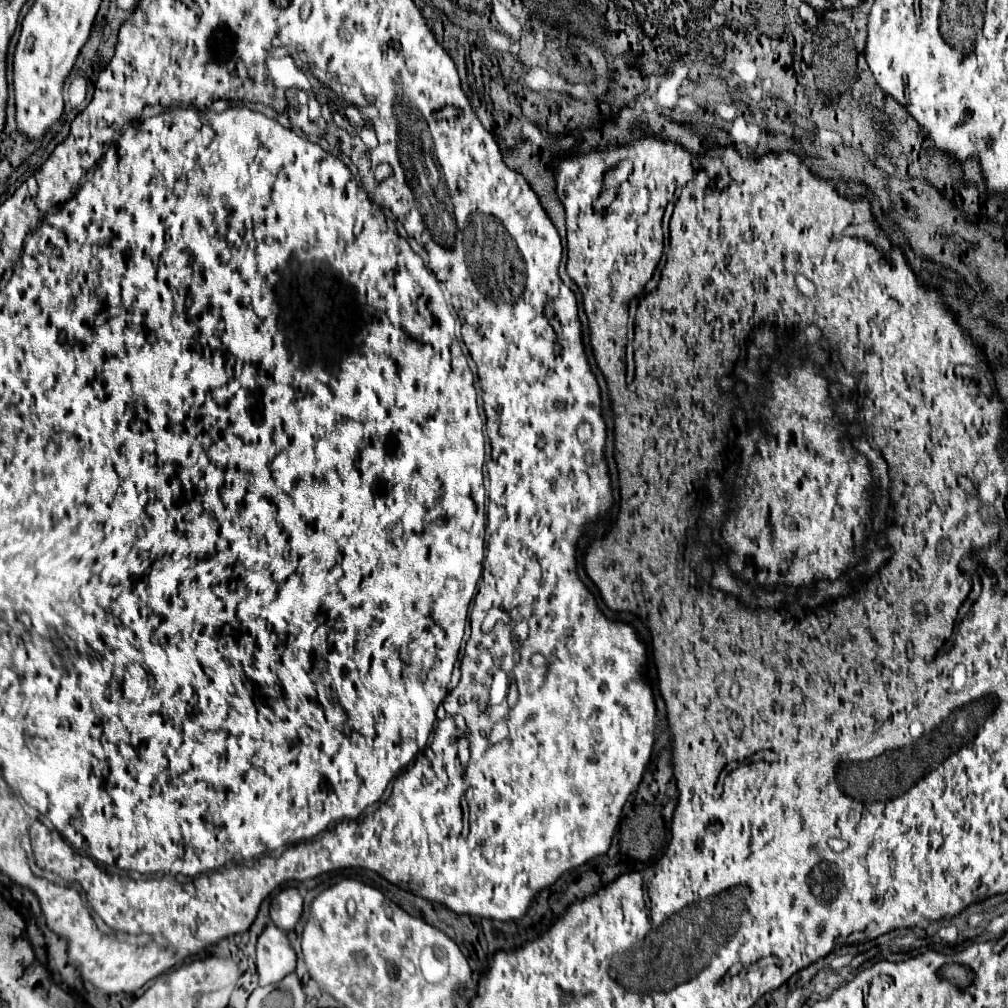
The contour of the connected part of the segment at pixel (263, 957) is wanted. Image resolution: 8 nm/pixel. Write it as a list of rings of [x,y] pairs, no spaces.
[[[268,926],[256,942],[256,968],[260,986],[280,982],[296,968],[296,952],[288,942],[286,932],[276,926]]]

